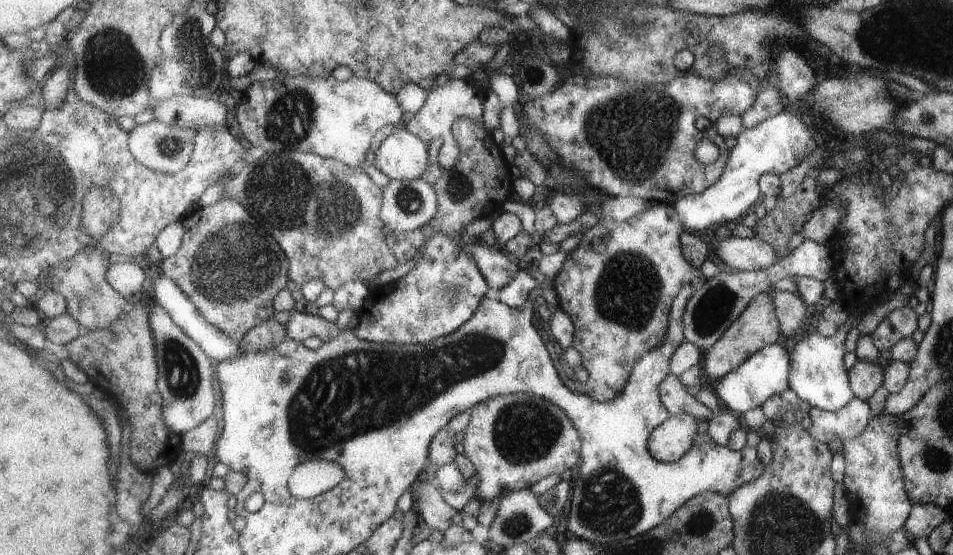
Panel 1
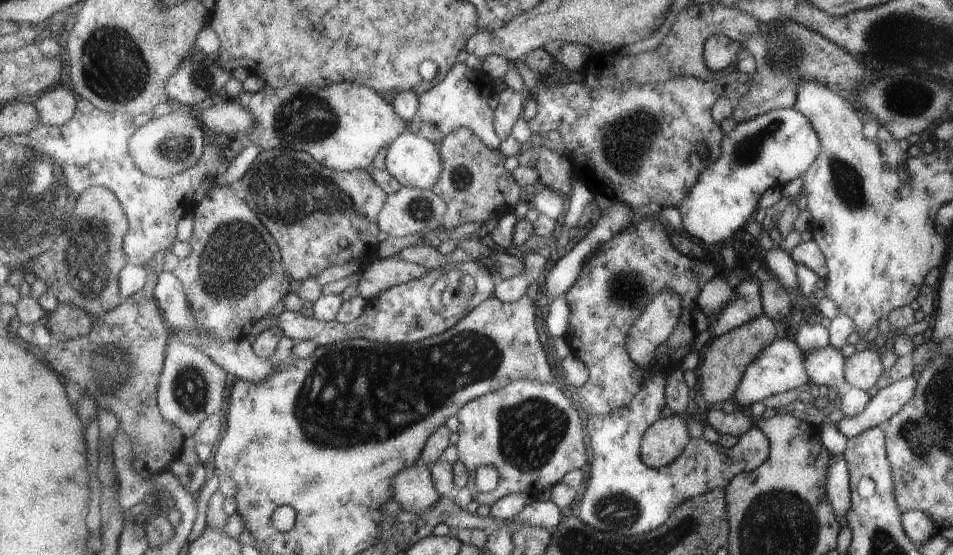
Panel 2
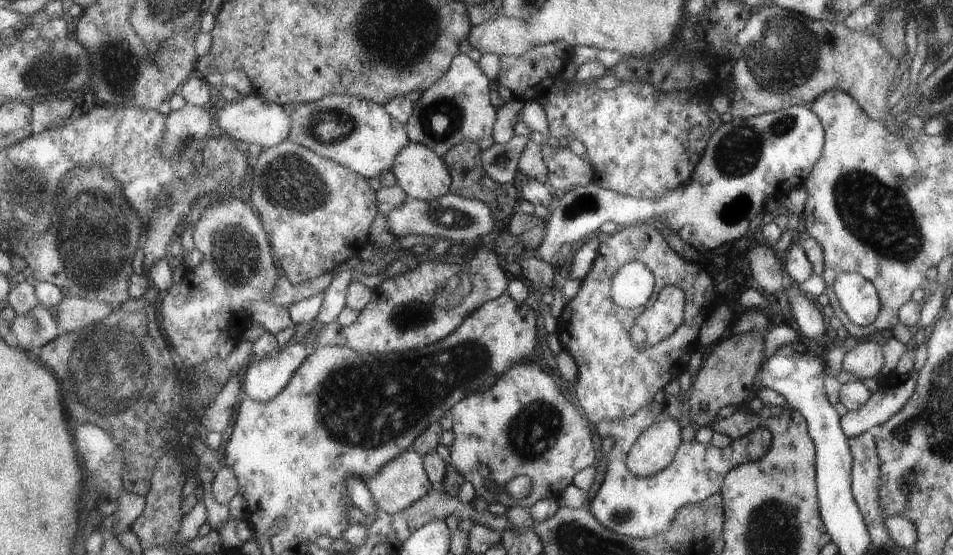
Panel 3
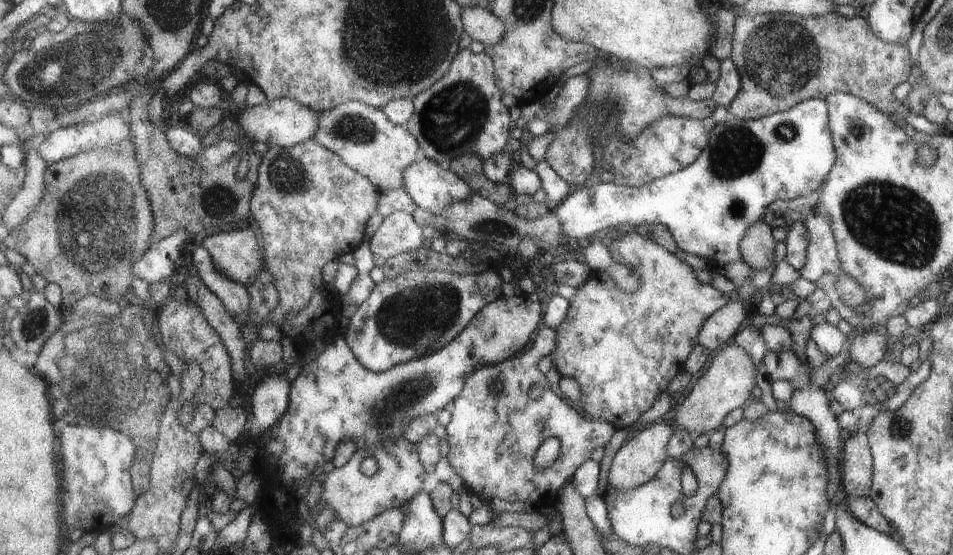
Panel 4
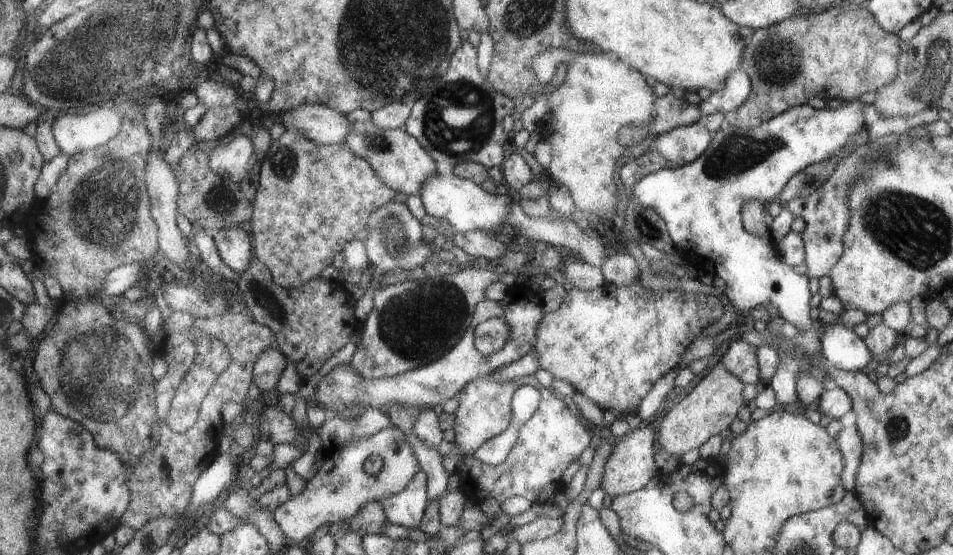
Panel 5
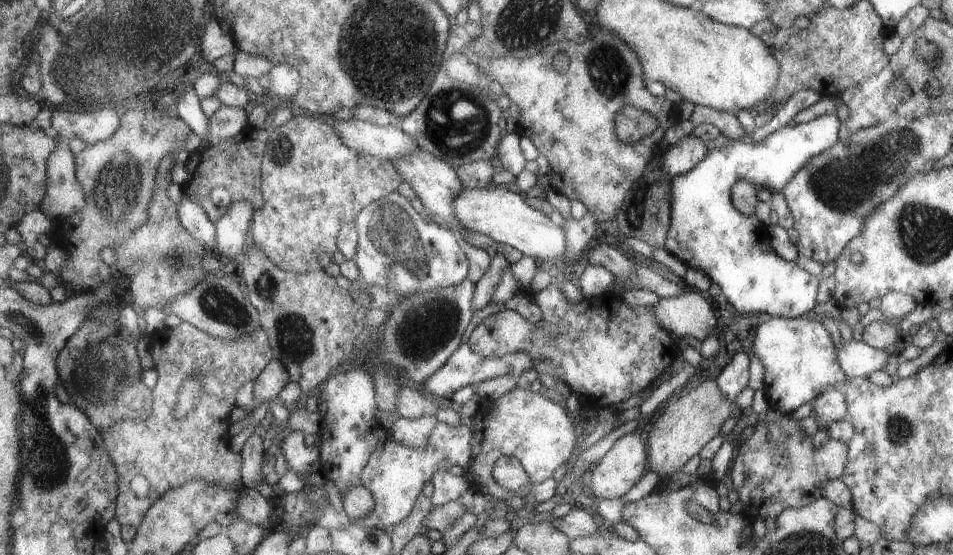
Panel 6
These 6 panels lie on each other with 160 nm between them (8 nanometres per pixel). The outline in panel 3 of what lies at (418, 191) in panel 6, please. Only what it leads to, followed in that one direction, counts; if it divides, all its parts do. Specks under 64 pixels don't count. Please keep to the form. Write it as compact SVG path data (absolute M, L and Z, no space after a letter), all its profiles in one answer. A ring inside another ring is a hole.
M331 94L315 102L291 102L289 106L285 105L285 110L291 116L289 139L292 142L301 144L316 154L323 154L325 158L335 160L367 179L378 178L381 180L384 174L393 173L398 156L411 144L406 124L402 124L391 114L387 114L385 105L355 98L355 96Z

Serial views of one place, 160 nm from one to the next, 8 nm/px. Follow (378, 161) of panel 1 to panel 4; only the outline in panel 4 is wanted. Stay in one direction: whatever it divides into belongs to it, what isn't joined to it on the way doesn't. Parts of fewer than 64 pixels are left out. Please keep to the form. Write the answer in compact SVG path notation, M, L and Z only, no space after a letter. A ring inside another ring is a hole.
M419 156L404 174L405 191L425 211L442 213L457 201L474 197L473 187L439 162Z

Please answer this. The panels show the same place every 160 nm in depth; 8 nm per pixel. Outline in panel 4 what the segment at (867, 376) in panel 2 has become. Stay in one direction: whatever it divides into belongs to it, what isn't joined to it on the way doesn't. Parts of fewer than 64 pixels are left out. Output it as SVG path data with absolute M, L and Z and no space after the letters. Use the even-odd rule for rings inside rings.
M873 330L858 332L850 337L849 358L846 364L861 367L862 369L872 368L887 351L887 336Z

